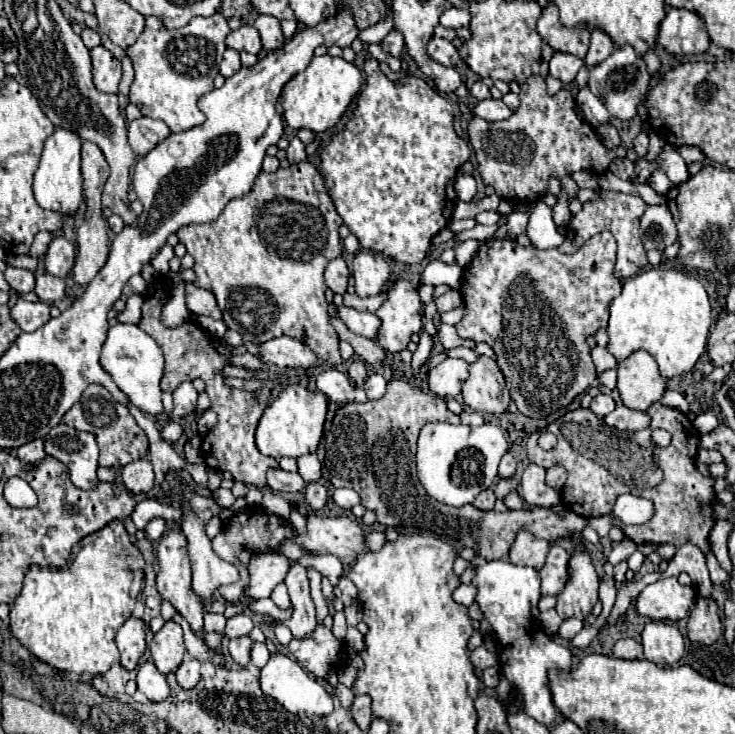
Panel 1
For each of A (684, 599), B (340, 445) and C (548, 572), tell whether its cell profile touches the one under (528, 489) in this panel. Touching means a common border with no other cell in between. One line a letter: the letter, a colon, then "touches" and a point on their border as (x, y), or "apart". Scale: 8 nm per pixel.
A: apart
B: touches (544, 507)
C: apart

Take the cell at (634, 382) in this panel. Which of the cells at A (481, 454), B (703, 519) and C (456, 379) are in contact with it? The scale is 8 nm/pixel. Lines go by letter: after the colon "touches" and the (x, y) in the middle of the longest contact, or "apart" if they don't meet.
A: apart
B: touches (653, 403)
C: apart

